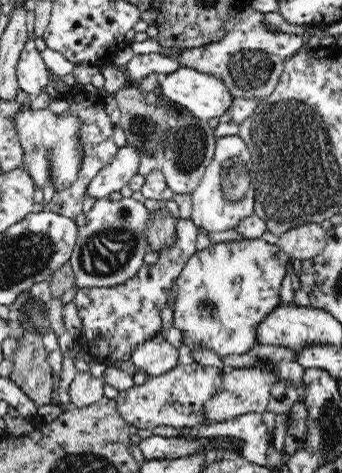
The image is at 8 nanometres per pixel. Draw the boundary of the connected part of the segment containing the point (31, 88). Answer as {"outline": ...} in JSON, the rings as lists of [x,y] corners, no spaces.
{"outline":[[[29,39],[21,50],[20,59],[16,66],[17,82],[20,91],[29,95],[40,95],[46,92],[49,84],[47,66],[41,52]]]}

